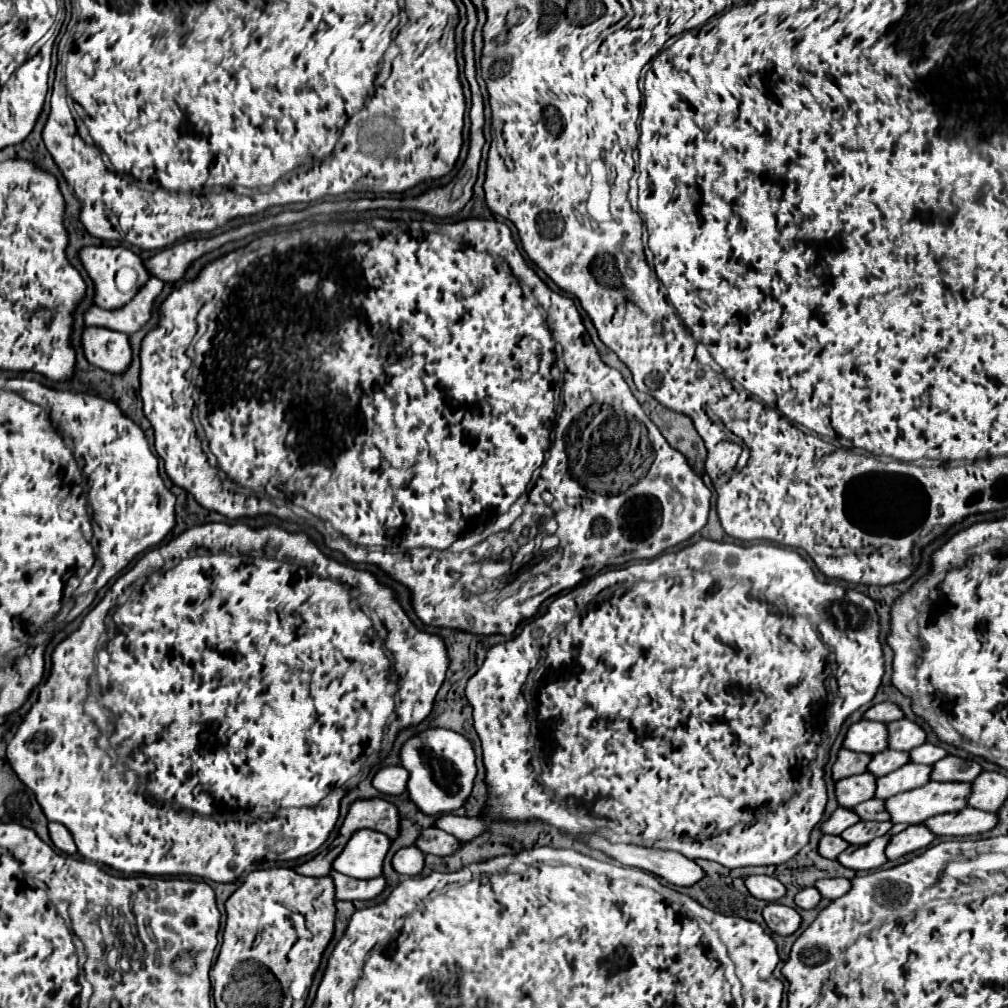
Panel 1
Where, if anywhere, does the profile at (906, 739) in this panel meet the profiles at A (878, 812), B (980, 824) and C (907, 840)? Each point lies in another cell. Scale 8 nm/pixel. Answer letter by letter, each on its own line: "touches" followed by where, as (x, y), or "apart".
A: apart
B: apart
C: apart

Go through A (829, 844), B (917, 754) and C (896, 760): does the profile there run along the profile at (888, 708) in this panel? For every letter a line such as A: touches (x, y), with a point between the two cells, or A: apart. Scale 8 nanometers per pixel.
A: apart
B: apart
C: apart

